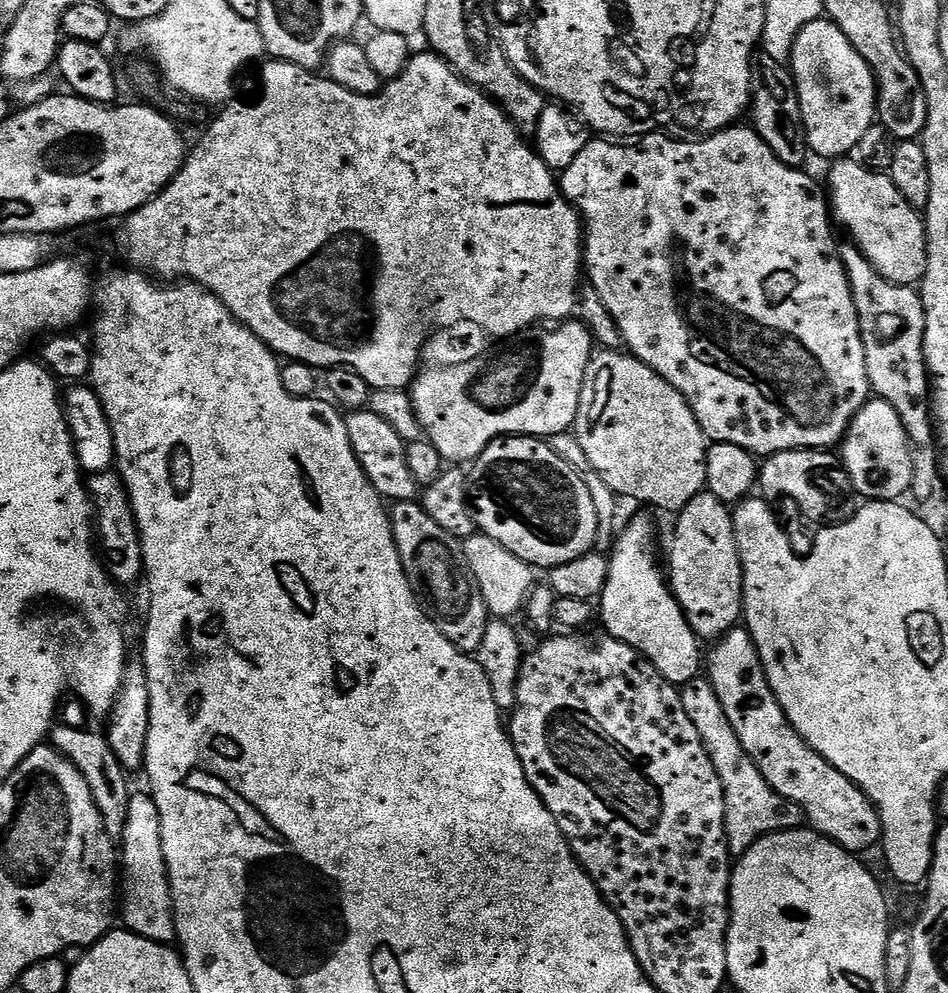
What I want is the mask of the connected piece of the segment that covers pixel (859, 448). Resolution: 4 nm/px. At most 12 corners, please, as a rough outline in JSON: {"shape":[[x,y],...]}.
{"shape":[[869,399],[842,441],[865,501],[912,487],[907,439],[892,437],[890,402]]}

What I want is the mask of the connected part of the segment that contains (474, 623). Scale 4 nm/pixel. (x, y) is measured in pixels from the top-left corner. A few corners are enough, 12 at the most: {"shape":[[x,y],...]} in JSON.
{"shape":[[423,503],[390,508],[416,598],[459,652],[490,613],[457,537]]}

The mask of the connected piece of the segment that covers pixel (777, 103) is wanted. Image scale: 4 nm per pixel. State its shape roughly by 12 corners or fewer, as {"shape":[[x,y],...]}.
{"shape":[[757,51],[751,127],[783,164],[810,160],[792,73]]}

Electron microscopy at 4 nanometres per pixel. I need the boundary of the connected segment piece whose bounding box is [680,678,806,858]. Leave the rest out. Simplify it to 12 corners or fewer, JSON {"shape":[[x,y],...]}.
{"shape":[[712,681],[680,688],[722,782],[729,853],[799,829],[794,802],[762,778]]}

